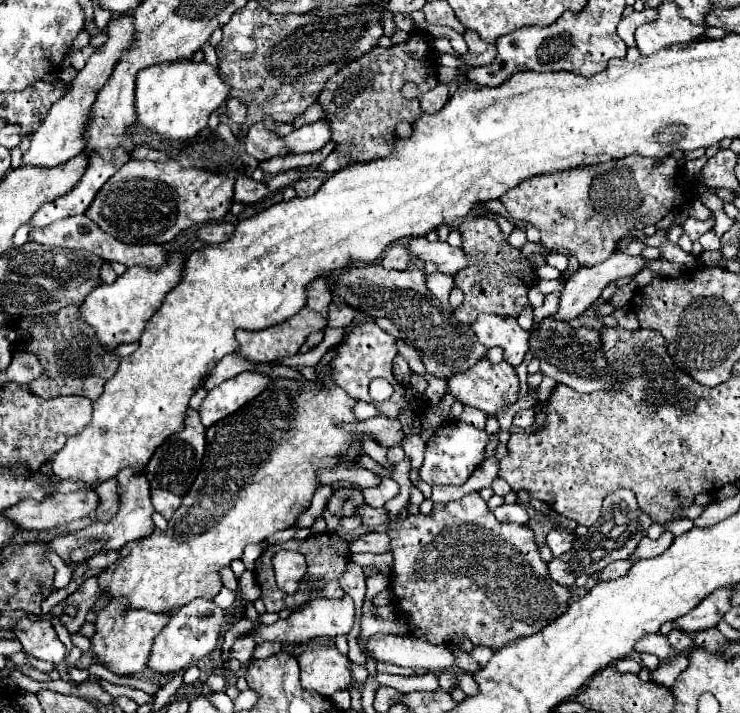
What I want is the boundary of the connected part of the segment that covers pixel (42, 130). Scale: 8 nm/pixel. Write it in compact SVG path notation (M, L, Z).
M131 13L119 15L117 19L113 19L107 25L107 29L105 29L107 41L87 59L85 67L77 73L77 77L71 83L65 97L61 97L57 103L53 103L53 107L49 109L41 127L31 135L31 149L27 153L23 153L23 165L35 163L39 167L55 167L57 163L65 163L65 159L71 159L73 155L79 155L81 151L85 151L85 129L87 129L87 121L91 117L93 103L97 99L99 89L111 77L121 55L133 45L133 41L135 41L133 31L135 31L135 27L133 27Z

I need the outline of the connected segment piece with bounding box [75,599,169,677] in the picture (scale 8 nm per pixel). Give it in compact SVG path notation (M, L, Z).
M113 599L97 617L95 621L95 635L91 639L91 649L87 653L81 655L81 659L75 663L79 669L89 669L95 661L101 663L103 667L107 667L109 671L113 671L115 675L135 675L141 673L145 669L153 639L157 637L157 633L165 627L165 623L169 621L169 615L157 615L157 613L149 613L145 609L127 609L127 613L123 615L123 607L125 601L121 599Z

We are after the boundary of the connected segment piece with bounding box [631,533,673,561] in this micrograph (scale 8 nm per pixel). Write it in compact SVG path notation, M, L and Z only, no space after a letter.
M663 533L659 539L649 539L649 537L645 537L645 539L641 539L639 549L637 549L637 553L635 553L631 559L639 561L639 559L645 559L645 557L657 557L657 555L661 555L663 551L667 551L671 543L673 543L673 535L671 535L671 533Z

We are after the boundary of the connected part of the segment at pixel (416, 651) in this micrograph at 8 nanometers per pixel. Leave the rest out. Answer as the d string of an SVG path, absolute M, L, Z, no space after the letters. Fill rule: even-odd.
M375 635L375 657L385 663L431 673L455 667L449 645L431 645L411 635Z

